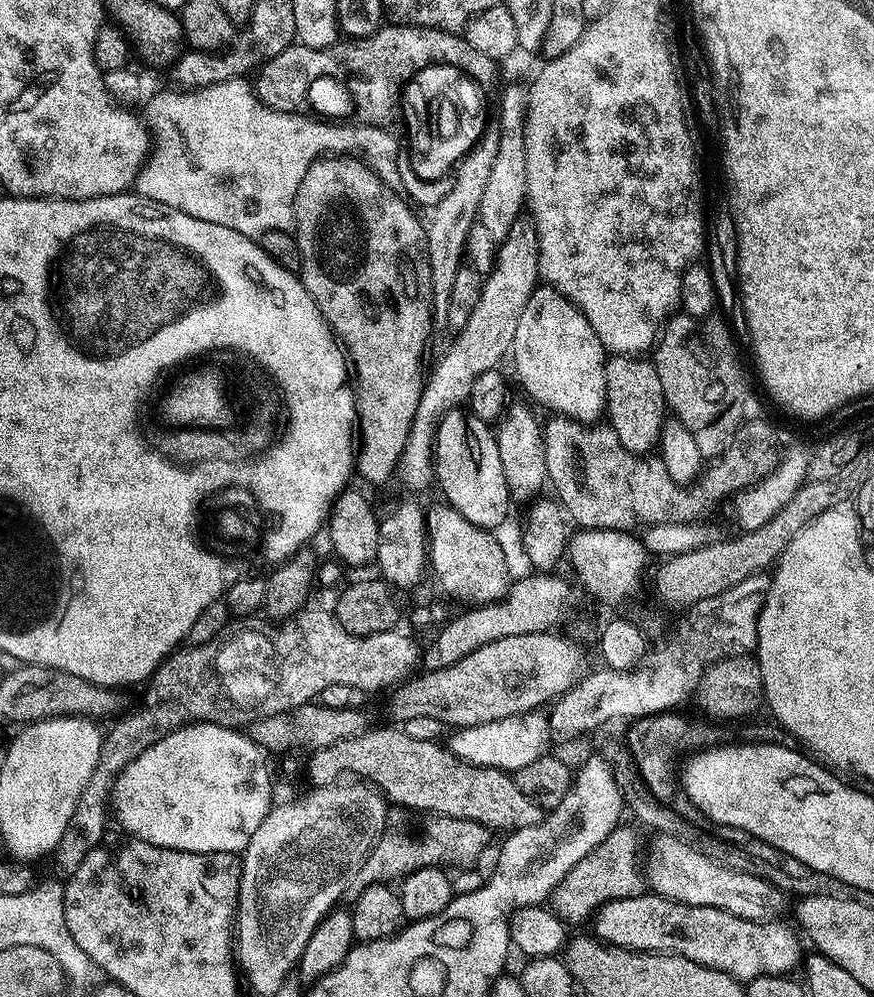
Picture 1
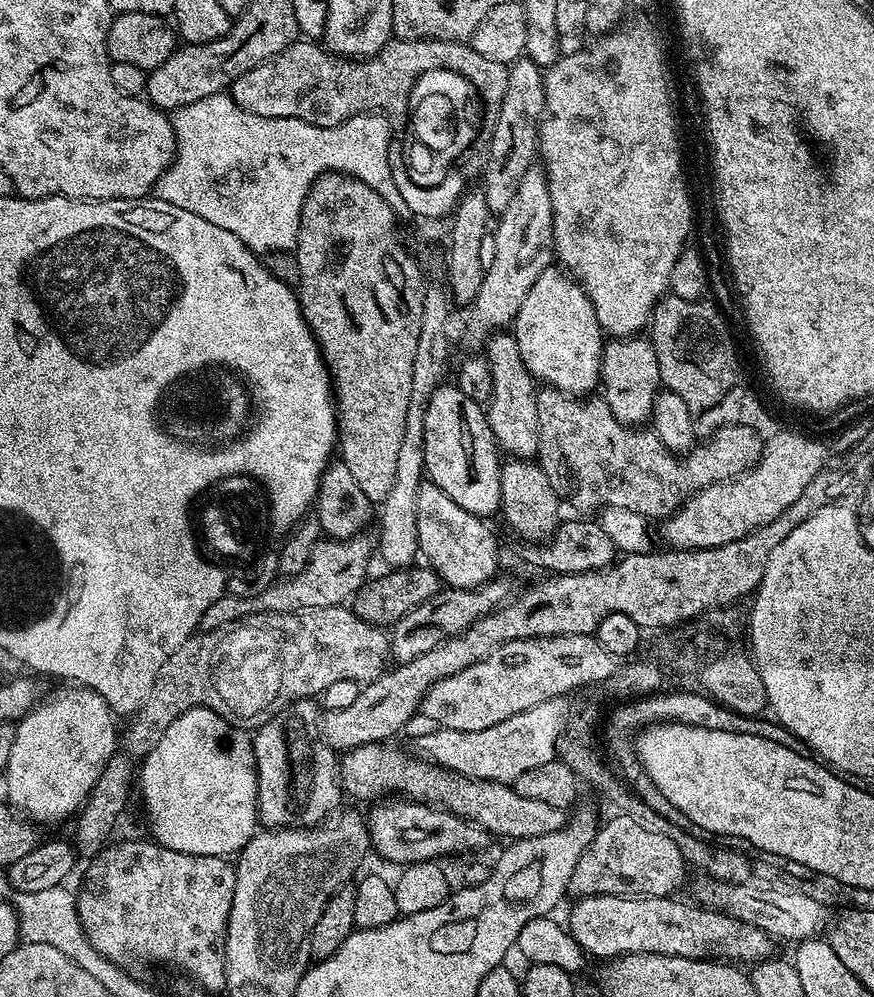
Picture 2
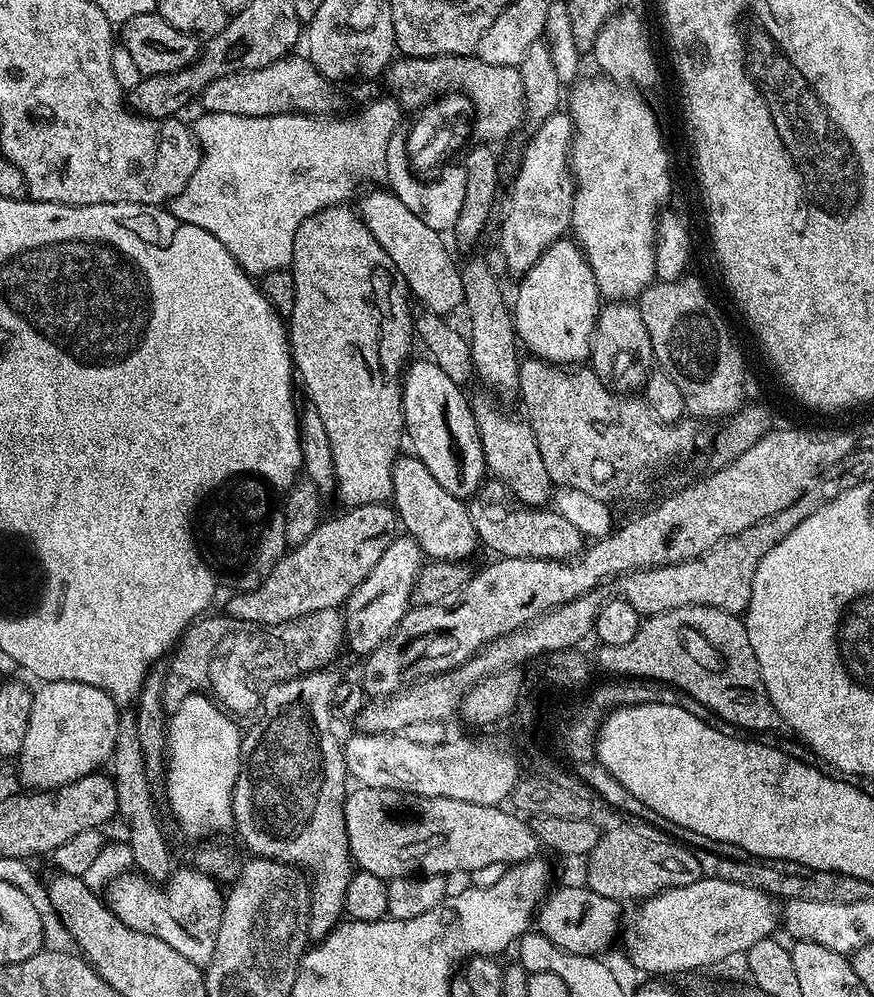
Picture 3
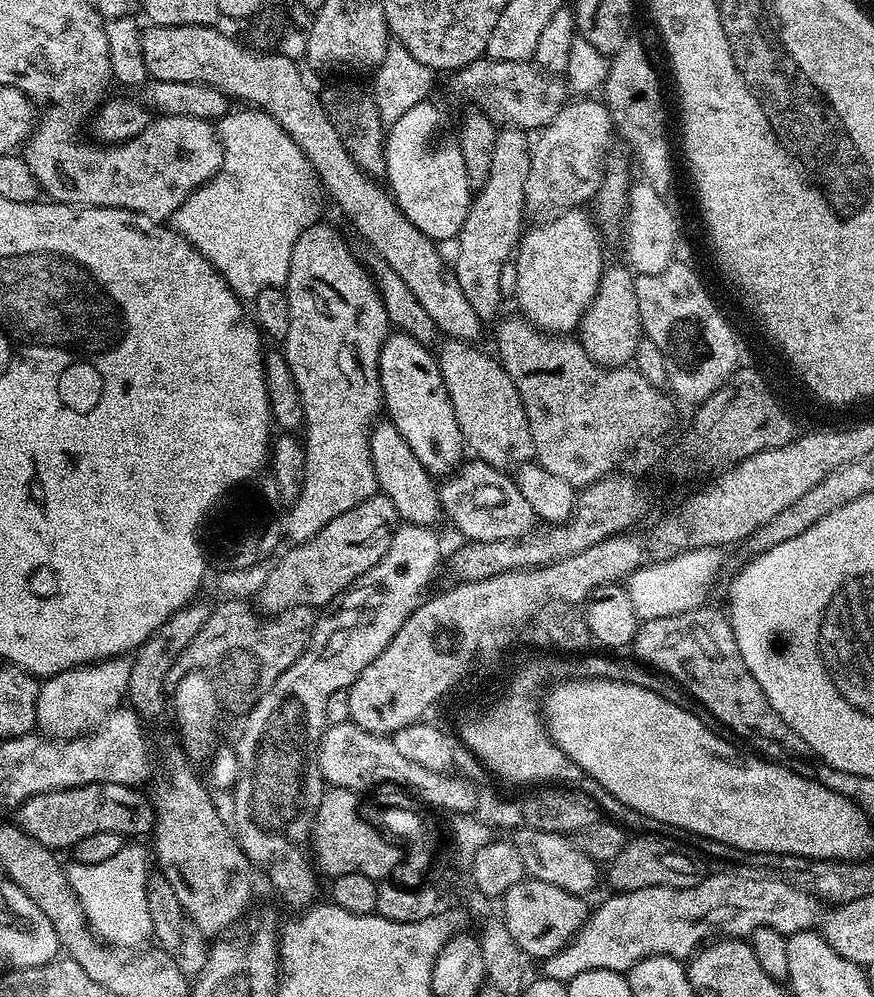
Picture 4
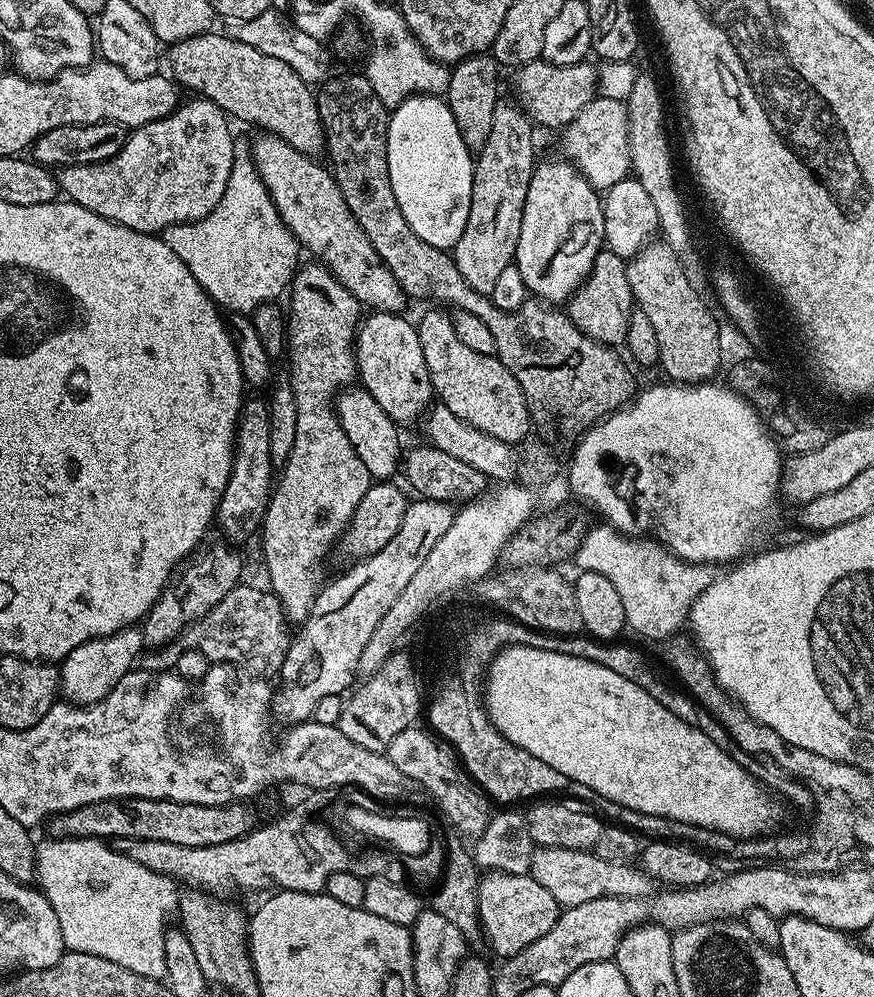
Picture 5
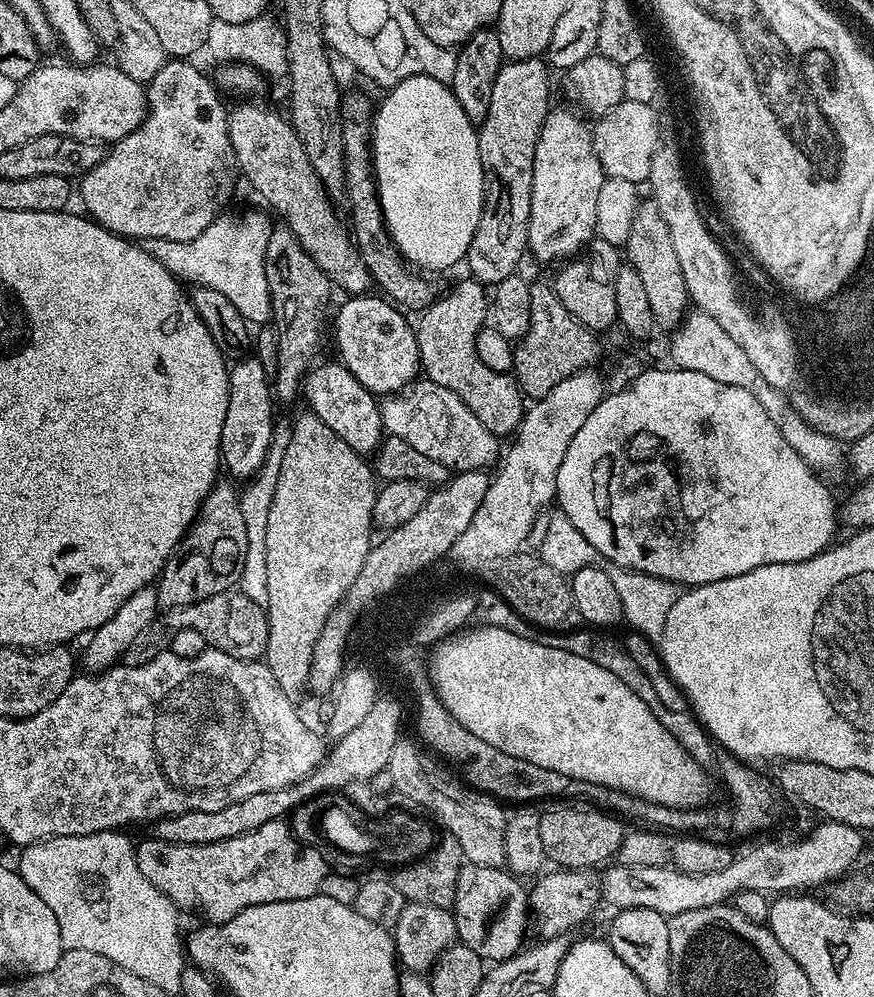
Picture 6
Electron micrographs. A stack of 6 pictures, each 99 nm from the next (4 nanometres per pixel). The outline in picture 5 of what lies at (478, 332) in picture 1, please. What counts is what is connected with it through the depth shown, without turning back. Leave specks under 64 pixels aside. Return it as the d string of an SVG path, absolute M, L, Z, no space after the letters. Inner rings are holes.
M597 95L590 103L588 103L578 114L576 120L563 129L564 150L563 152L577 169L592 184L592 187L599 192L608 191L615 186L617 182L627 179L631 171L631 160L629 158L629 128L628 128L628 109L627 105L618 99L606 98Z

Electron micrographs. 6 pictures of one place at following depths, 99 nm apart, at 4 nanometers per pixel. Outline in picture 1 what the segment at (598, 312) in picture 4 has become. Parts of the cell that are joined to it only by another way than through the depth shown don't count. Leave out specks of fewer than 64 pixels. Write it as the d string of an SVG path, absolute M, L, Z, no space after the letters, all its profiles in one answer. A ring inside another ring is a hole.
M616 354L606 363L607 423L625 450L637 454L651 453L659 445L660 432L664 428L666 419L666 405L662 394L662 382L658 382L658 370L651 359L644 359L648 358L641 358L636 354Z

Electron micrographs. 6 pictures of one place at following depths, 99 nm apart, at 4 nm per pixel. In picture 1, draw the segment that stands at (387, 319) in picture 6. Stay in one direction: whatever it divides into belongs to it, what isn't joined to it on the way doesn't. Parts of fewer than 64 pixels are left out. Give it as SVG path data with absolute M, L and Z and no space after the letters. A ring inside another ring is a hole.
M463 407L446 413L436 429L434 463L435 483L440 483L447 503L462 518L474 522L474 526L496 530L508 516L510 497L506 486L506 474L502 474L502 458L498 458L496 433L489 421L479 420L471 410Z

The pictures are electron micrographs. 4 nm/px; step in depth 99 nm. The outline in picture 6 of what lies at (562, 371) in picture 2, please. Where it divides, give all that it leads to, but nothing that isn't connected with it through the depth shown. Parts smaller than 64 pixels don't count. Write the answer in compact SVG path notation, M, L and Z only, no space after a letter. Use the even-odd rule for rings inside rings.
M549 107L534 146L528 252L540 264L567 261L587 248L596 236L598 193L606 175L595 152L589 121L579 111L568 108Z

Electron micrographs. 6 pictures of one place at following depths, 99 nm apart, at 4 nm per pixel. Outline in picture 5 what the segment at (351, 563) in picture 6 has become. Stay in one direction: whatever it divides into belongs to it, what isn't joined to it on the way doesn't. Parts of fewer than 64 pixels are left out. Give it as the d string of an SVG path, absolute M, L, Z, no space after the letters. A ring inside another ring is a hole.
M319 262L305 263L292 277L290 297L290 331L288 346L292 356L292 381L290 387L294 402L298 406L298 434L294 434L294 446L290 458L283 465L281 474L274 484L272 499L264 515L262 537L264 536L264 555L262 561L269 568L271 591L280 599L284 615L292 622L303 622L312 612L320 589L325 583L323 560L328 551L337 547L344 535L358 504L373 484L372 476L366 470L362 458L354 450L346 430L336 416L336 397L353 387L358 380L356 365L356 334L362 319L362 305L330 269Z

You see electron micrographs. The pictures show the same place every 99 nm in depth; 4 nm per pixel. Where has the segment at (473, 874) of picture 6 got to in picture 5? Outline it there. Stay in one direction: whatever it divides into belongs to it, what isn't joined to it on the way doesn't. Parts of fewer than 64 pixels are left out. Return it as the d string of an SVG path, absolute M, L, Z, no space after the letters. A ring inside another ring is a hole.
M485 873L479 884L479 914L489 947L507 958L544 937L557 924L561 905L541 883L529 875Z

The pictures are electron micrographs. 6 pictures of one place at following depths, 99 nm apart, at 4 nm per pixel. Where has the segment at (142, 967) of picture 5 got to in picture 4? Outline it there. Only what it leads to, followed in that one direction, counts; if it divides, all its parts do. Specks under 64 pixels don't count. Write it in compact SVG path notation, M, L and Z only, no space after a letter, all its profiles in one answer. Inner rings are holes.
M130 842L125 844L122 850L104 862L82 863L75 861L66 870L71 888L79 898L79 901L82 902L85 921L88 926L105 943L125 950L139 949L145 945L143 943L147 939L150 940L153 937L153 920L150 918L148 896L148 881L150 879L148 860L150 864L150 856L149 853L147 856L145 848L138 844L141 843Z

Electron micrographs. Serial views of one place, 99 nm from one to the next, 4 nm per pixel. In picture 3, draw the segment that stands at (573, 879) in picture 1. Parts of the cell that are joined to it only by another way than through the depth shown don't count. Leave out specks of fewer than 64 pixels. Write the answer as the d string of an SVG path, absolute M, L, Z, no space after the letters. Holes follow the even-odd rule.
M620 822L615 828L605 831L598 846L586 858L588 879L586 884L605 898L626 902L643 902L665 892L668 888L684 888L690 882L703 877L699 858L695 851L679 844L672 838L656 838L646 832L642 822L625 824Z

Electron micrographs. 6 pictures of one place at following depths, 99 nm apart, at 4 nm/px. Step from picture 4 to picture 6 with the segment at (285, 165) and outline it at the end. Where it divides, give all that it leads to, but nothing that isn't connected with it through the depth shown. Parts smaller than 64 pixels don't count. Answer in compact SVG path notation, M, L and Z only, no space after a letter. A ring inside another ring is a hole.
M244 212L241 216L221 214L198 234L198 238L186 242L150 238L143 241L142 247L150 258L162 262L177 281L189 280L189 285L218 290L249 325L264 326L272 319L264 255L274 227L273 221L268 221L269 213L264 212Z

